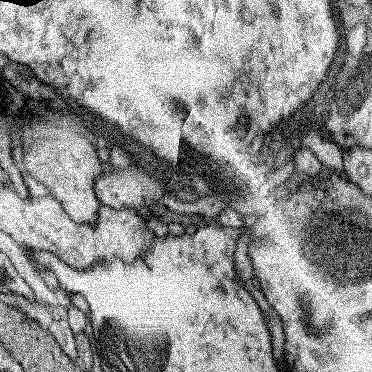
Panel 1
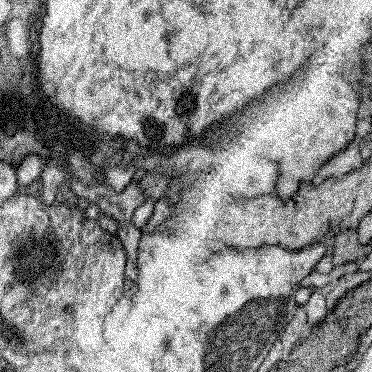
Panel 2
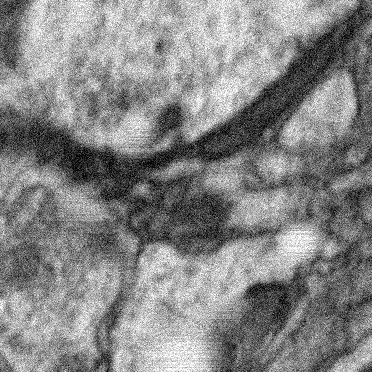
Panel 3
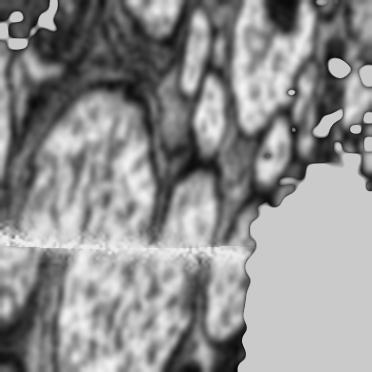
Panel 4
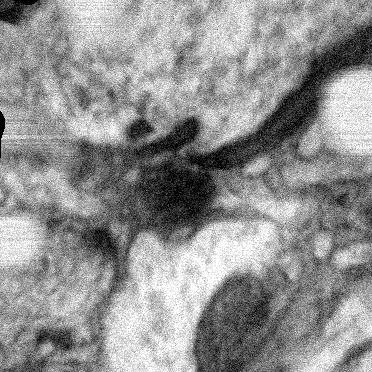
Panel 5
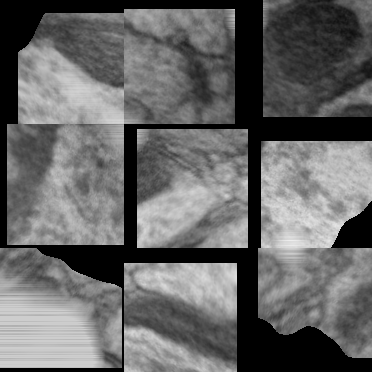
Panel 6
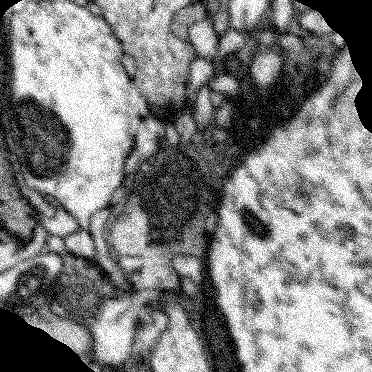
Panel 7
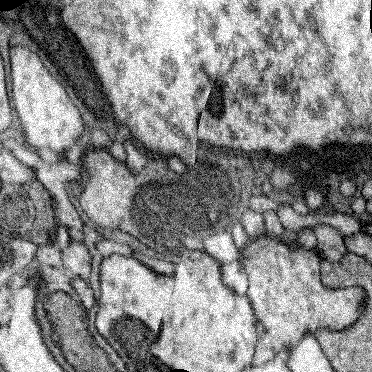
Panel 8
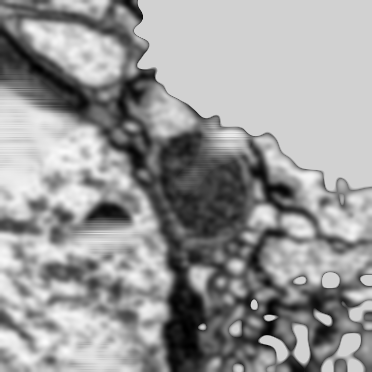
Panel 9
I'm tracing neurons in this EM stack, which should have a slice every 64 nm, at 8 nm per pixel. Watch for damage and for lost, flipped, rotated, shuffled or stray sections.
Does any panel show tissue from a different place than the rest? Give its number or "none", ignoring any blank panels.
4

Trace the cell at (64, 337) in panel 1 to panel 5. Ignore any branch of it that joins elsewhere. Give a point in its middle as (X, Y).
(289, 262)

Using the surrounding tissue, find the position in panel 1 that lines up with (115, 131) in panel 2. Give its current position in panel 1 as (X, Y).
(268, 134)

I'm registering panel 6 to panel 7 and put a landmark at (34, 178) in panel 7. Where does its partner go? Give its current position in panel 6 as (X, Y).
(155, 163)

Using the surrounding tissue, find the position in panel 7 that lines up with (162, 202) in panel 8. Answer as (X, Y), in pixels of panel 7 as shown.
(173, 221)

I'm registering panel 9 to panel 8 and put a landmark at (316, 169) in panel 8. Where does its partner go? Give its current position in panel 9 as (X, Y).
(187, 313)

